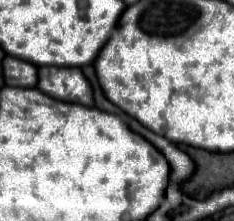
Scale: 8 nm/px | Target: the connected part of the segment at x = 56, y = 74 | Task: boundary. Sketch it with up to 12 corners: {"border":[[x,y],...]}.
{"border":[[38,68],[38,84],[54,100],[94,106],[80,68]]}

